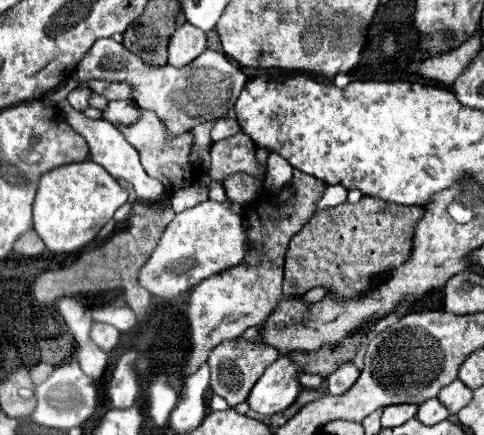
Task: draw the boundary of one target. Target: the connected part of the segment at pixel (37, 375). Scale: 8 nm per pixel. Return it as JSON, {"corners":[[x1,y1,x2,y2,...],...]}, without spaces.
{"corners":[[38,363,38,365,34,365,32,369,30,369,30,377,32,377,32,381,38,385,38,383,42,383,50,373,52,373,52,365,48,365,48,363]]}

